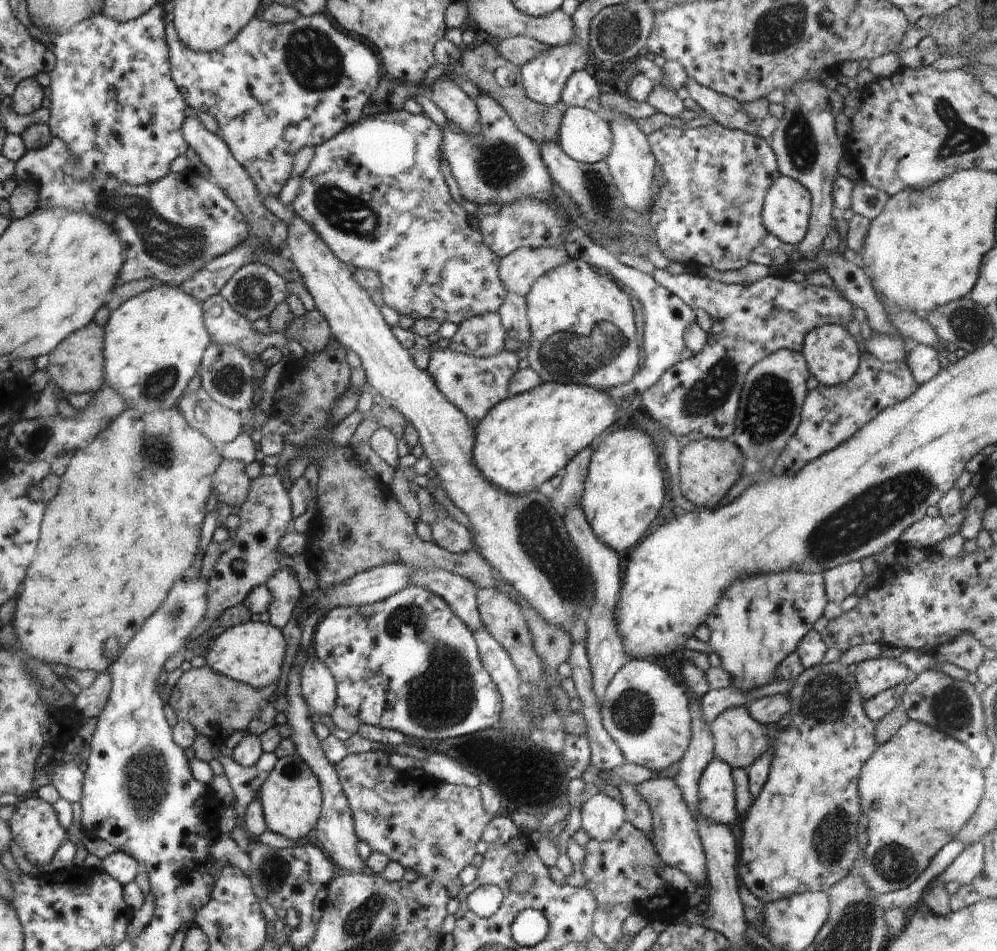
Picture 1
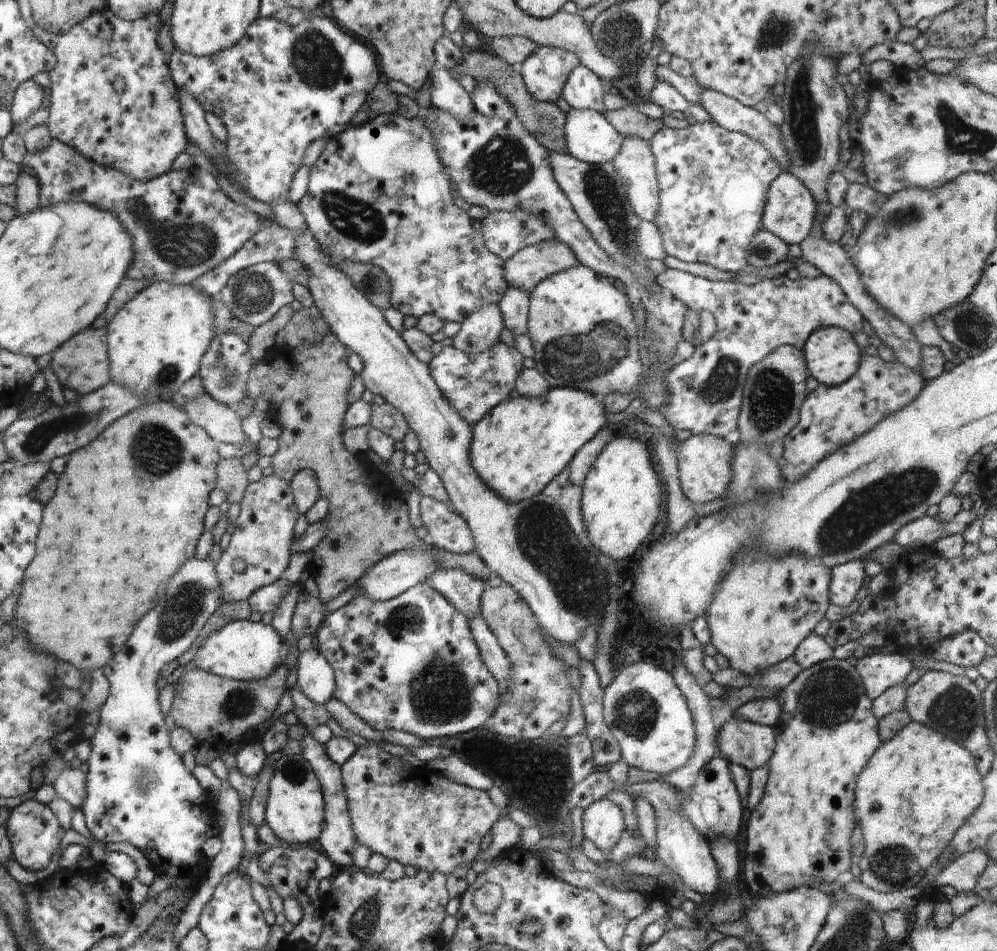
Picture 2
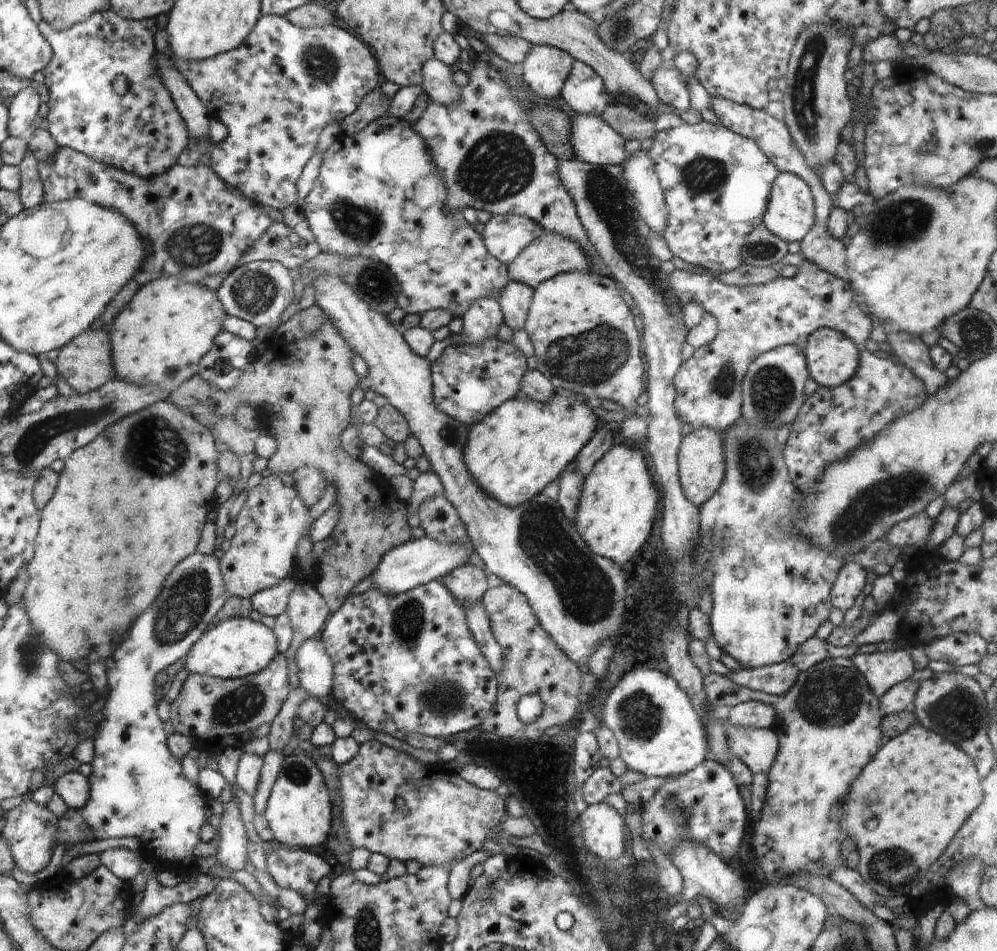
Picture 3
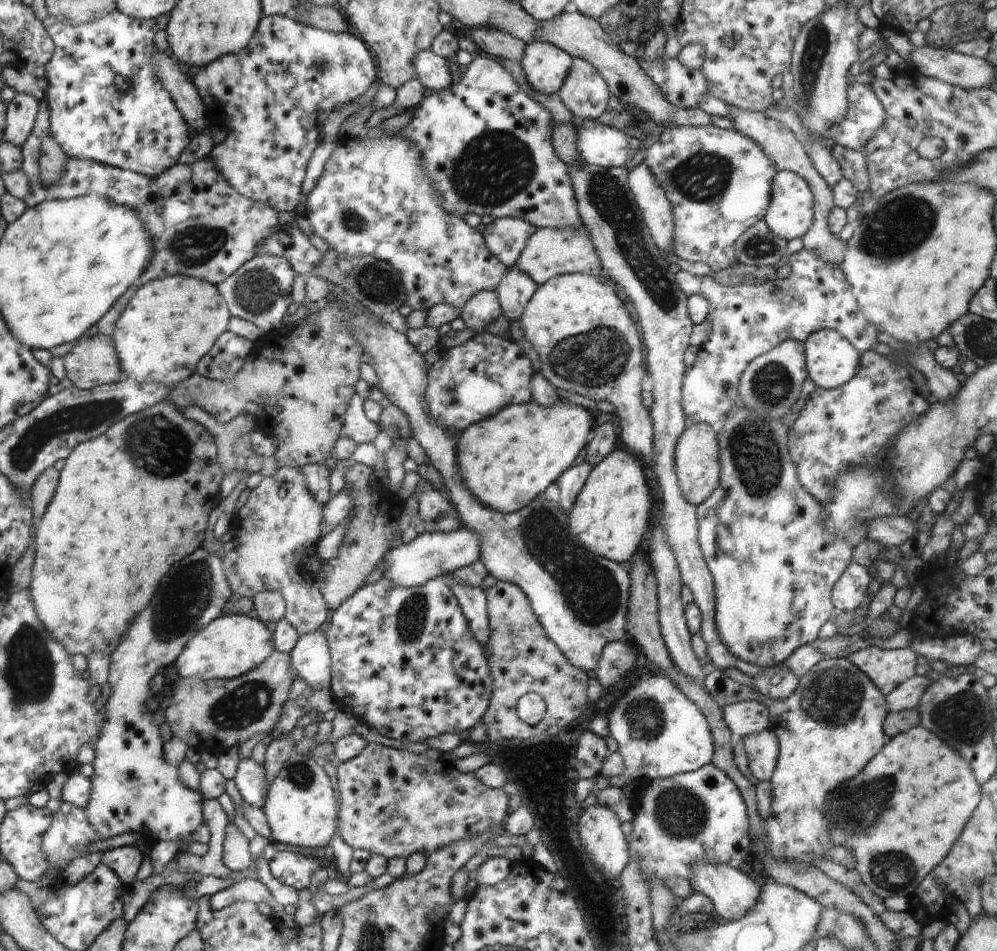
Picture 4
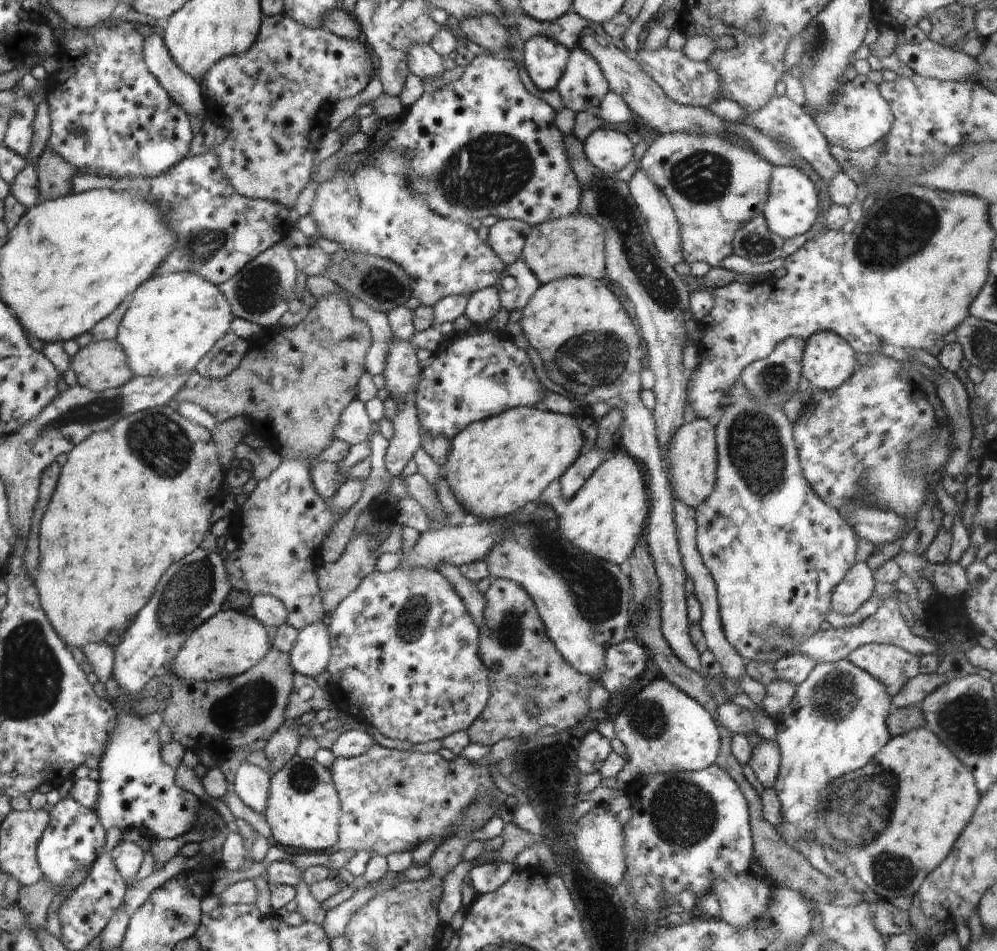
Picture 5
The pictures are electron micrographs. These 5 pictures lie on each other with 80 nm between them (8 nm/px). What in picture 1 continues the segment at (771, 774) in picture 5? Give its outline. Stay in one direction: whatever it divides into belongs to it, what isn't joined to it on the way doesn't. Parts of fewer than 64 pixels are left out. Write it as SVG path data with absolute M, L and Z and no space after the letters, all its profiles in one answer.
M735 706L723 710L711 723L709 727L714 741L713 755L723 760L732 769L747 768L758 758L763 750L769 745L769 738L757 720L754 720L747 711L746 706Z

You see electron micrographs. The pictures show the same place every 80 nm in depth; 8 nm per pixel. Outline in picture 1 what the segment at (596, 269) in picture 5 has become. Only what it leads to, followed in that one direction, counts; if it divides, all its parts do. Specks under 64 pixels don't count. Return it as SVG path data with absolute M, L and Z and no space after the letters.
M518 247L500 259L498 276L506 293L525 297L539 276L568 259L564 248Z

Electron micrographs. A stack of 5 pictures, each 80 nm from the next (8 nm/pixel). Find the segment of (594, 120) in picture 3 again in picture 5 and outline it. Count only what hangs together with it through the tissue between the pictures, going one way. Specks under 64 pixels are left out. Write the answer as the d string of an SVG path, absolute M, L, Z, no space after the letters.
M610 127L594 130L583 142L586 158L597 170L619 172L633 160L635 139Z

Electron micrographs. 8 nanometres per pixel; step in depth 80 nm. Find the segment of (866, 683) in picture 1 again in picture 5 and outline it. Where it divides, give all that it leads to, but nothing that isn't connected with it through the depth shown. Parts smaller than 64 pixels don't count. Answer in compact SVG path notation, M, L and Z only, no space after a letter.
M865 644L850 652L847 659L879 680L891 697L919 673L920 658L894 645Z

